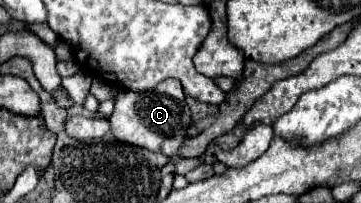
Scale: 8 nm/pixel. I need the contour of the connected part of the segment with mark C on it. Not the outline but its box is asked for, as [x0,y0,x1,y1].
[109,79,193,159]

